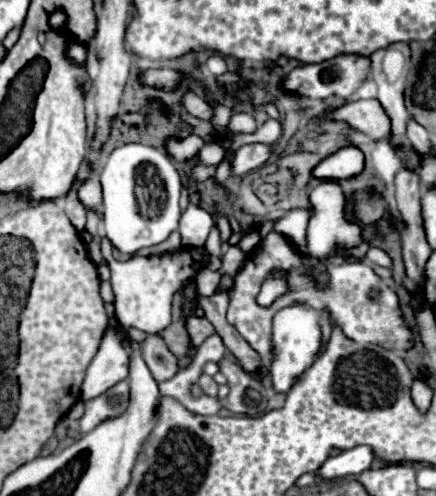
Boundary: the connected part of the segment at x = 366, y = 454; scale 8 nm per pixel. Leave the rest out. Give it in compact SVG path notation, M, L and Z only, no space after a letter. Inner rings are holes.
M356 446L352 450L346 450L346 452L340 452L340 454L328 458L316 470L316 474L320 480L336 480L336 478L344 478L344 476L356 476L356 474L368 470L372 460L374 460L374 456L368 446Z

